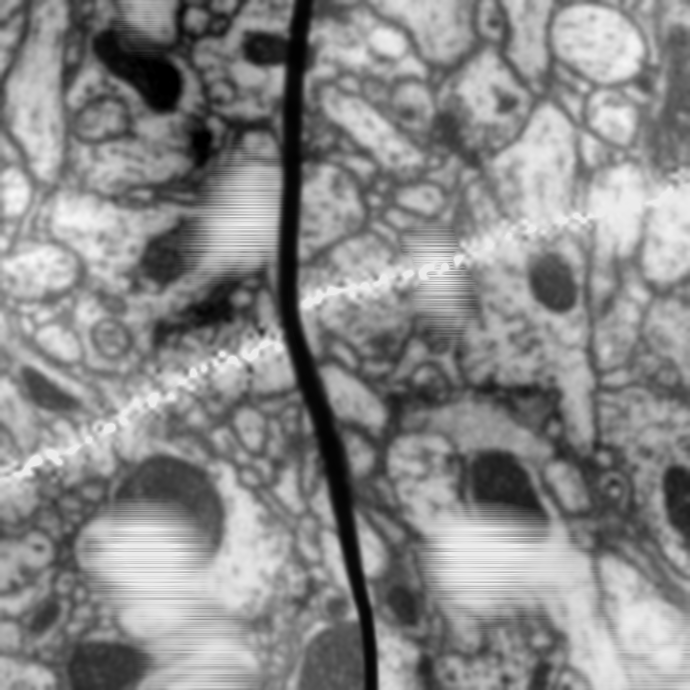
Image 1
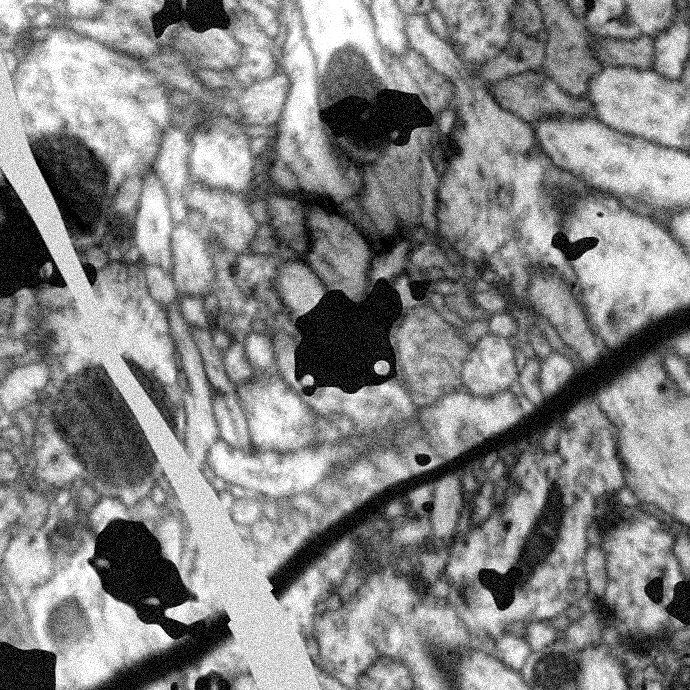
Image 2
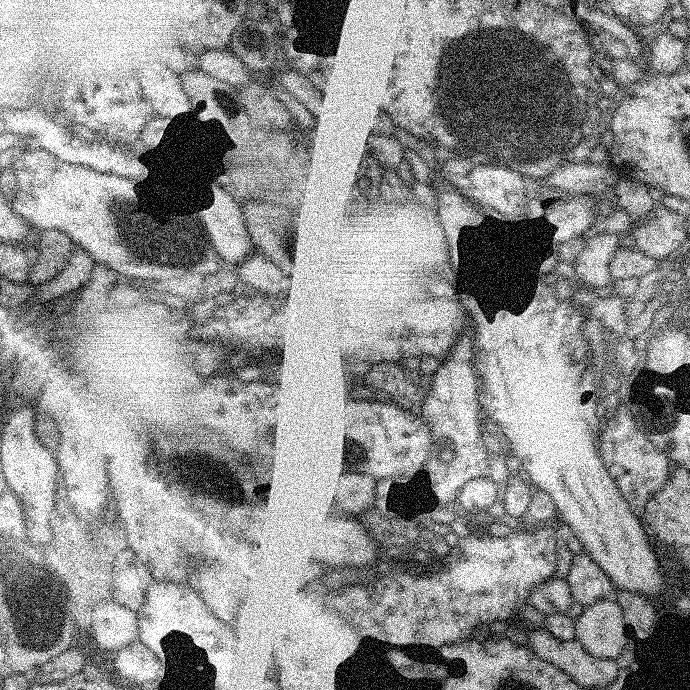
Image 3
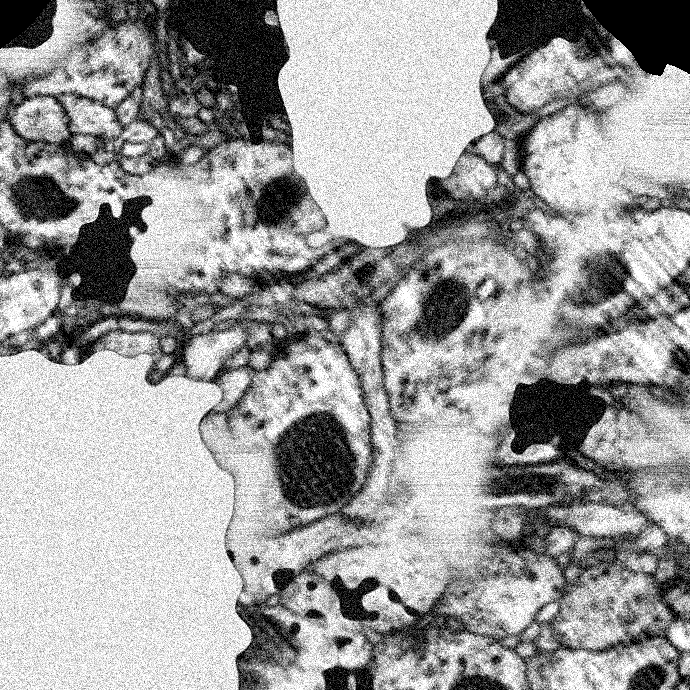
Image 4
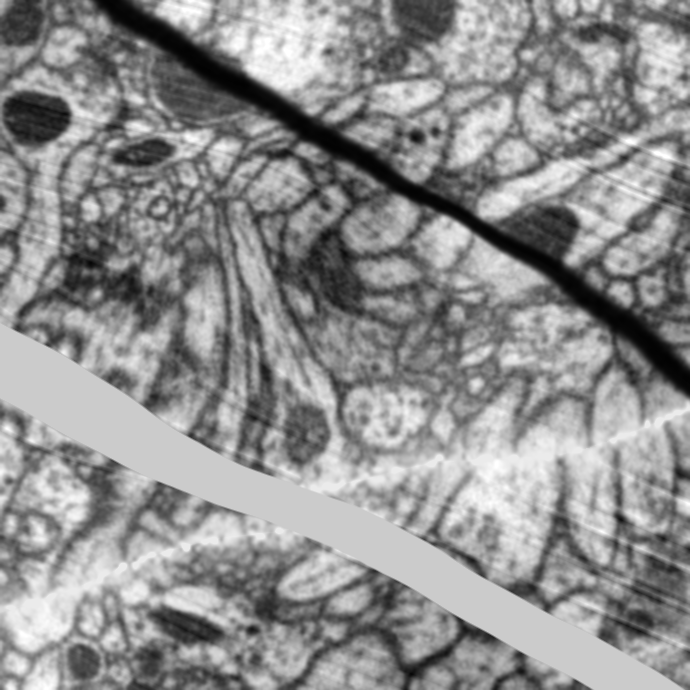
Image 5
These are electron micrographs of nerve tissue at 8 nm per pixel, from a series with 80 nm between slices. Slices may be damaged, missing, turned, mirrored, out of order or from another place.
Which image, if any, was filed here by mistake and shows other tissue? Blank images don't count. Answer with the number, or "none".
4

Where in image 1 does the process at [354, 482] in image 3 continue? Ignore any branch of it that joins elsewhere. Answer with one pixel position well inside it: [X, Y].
[425, 199]

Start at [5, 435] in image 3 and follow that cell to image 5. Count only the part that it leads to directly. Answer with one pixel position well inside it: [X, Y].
[646, 458]

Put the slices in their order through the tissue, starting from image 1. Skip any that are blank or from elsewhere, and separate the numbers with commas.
1, 2, 5, 3

